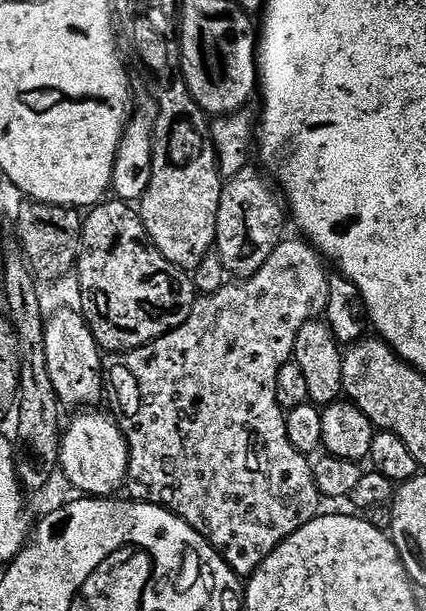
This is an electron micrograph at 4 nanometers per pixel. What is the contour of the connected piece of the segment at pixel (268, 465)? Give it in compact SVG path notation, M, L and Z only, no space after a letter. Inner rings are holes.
M283 239L276 246L272 256L264 263L260 270L256 271L247 280L228 282L216 294L211 296L199 295L192 306L192 314L188 314L188 322L184 322L176 330L164 334L159 340L153 340L151 344L145 344L142 348L134 348L130 352L110 354L105 357L104 364L108 369L108 384L114 387L114 400L122 411L121 419L124 421L126 441L130 447L130 465L124 485L129 499L139 504L159 504L167 508L172 514L176 514L192 530L196 530L204 539L214 547L227 566L236 573L239 578L249 578L254 571L300 526L304 526L315 516L319 515L318 503L324 500L318 491L314 481L314 469L307 453L296 450L288 438L286 429L286 412L278 403L278 375L285 364L291 363L297 335L301 327L309 320L321 317L326 311L326 302L329 298L330 276L326 272L327 265L317 248L305 239Z

